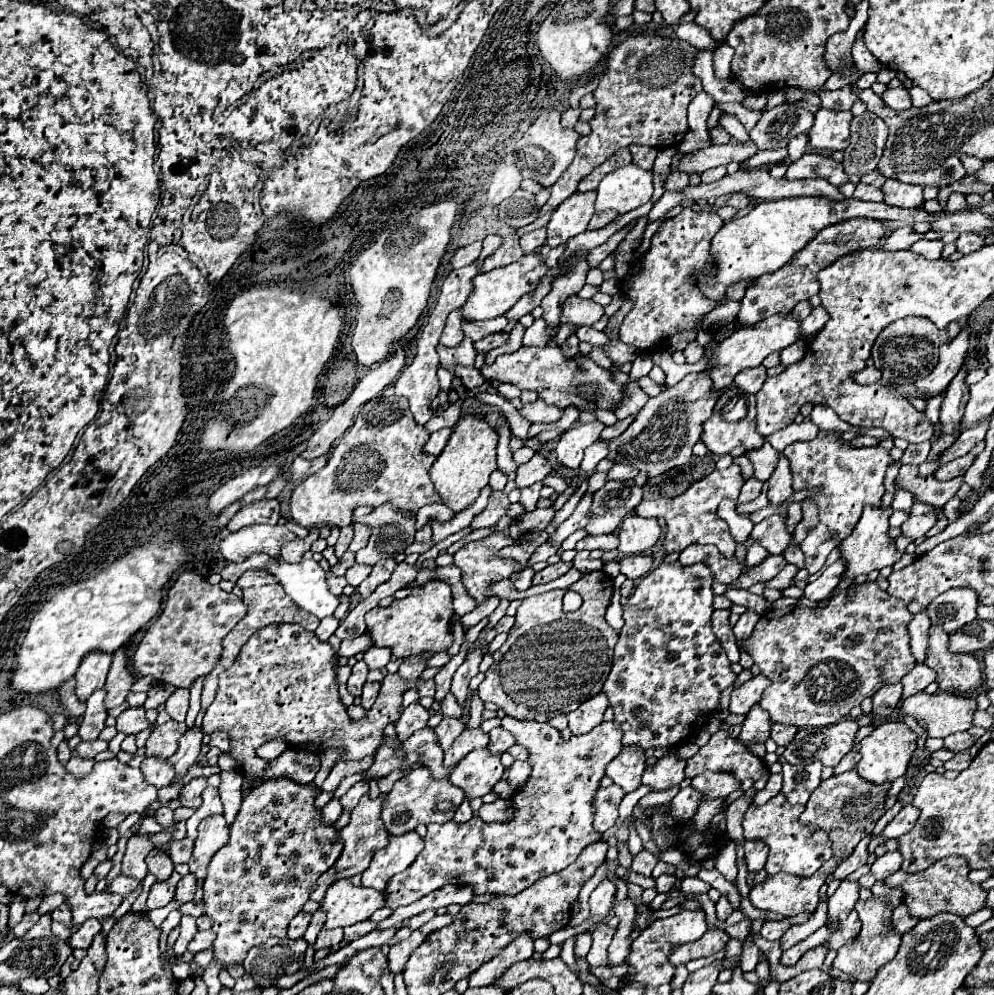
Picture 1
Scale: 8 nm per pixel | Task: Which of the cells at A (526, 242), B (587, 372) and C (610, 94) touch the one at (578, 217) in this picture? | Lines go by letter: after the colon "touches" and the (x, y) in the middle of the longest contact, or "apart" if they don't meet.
A: touches (546, 235)
B: apart
C: touches (565, 200)

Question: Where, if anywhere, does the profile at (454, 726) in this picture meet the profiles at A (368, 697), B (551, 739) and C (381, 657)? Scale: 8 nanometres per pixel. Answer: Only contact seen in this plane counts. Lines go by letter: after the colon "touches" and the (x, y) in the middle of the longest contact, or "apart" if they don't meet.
A: apart
B: apart
C: apart

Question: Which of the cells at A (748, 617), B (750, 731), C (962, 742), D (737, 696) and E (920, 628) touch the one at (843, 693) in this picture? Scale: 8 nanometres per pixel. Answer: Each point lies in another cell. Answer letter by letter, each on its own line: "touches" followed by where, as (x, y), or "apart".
A: touches (751, 632)
B: touches (766, 712)
C: apart
D: touches (766, 687)
E: touches (909, 640)

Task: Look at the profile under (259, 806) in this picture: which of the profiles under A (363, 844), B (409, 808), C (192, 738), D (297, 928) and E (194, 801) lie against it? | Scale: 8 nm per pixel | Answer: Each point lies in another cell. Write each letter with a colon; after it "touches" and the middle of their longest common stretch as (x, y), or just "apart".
A: touches (332, 865)
B: apart
C: apart
D: touches (290, 921)
E: apart

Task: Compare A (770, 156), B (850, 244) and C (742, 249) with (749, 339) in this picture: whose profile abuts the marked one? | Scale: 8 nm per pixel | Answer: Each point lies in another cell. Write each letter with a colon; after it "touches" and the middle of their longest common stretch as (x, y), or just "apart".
A: apart
B: touches (767, 317)
C: apart

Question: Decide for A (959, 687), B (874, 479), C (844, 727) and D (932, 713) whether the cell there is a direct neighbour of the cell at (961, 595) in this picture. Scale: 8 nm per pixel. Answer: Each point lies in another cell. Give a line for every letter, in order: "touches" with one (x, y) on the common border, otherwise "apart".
A: touches (941, 627)
B: apart
C: apart
D: apart

